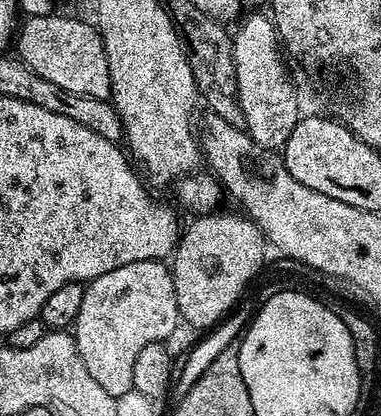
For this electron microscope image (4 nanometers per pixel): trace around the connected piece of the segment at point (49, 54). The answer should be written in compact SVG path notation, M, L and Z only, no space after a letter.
M26 17L16 33L17 56L23 65L29 67L36 75L56 83L64 91L72 91L76 95L88 95L96 99L107 99L110 96L110 76L108 75L108 59L102 46L102 37L97 28L86 21L77 21L74 17Z

